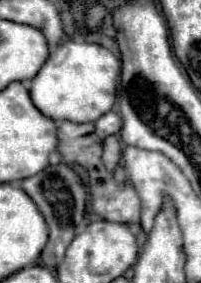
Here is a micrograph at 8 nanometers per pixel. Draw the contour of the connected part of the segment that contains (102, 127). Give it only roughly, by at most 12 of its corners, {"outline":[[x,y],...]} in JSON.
{"outline":[[114,111],[96,121],[96,135],[106,139],[122,129],[122,119]]}

